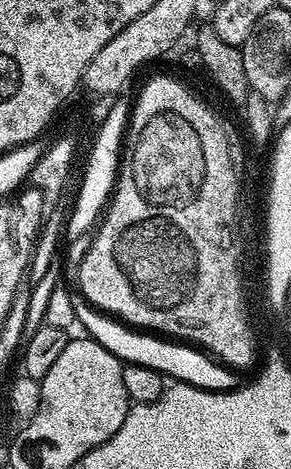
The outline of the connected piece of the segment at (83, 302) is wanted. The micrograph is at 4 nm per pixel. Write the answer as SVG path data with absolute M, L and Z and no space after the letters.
M81 294L73 295L73 310L76 323L88 331L86 332L88 337L113 353L122 363L152 367L168 379L214 392L234 391L240 385L241 380L238 378L240 375L206 351L179 340L128 326L108 313L100 312Z

